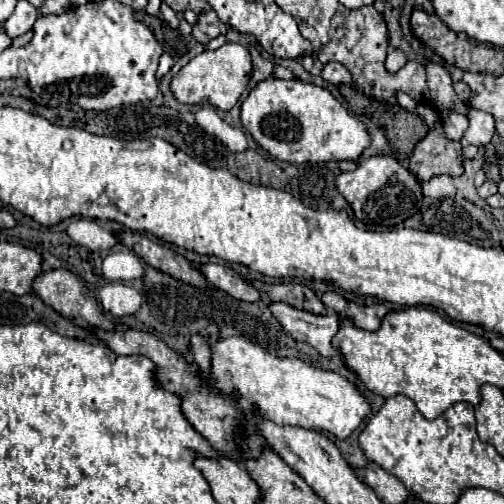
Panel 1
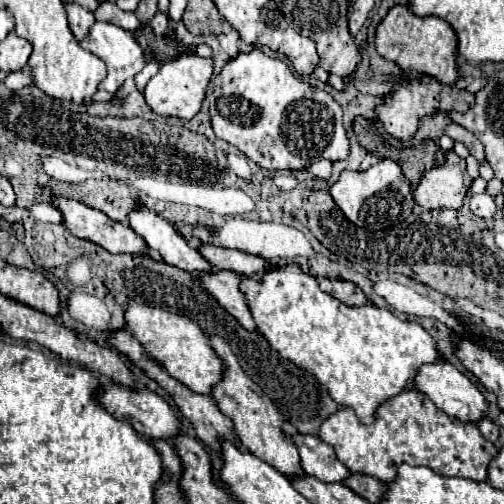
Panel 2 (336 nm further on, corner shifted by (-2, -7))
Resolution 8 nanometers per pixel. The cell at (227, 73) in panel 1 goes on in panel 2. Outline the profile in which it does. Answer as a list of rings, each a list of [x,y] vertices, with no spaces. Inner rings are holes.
[[[186,54],[186,56],[180,56],[178,60],[164,62],[158,74],[150,78],[150,82],[144,88],[144,98],[150,110],[158,116],[174,116],[184,120],[196,116],[212,76],[212,64],[214,64],[212,58],[200,58],[196,54]]]

